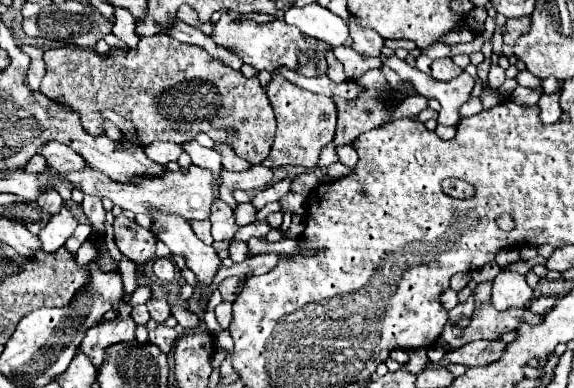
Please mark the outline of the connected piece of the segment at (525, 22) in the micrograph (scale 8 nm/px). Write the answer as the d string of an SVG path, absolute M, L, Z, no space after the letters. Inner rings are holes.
M529 16L511 18L511 20L507 20L505 26L507 26L507 30L505 30L505 36L503 36L503 54L513 56L513 46L521 36L527 34L527 30L531 26L531 18Z

